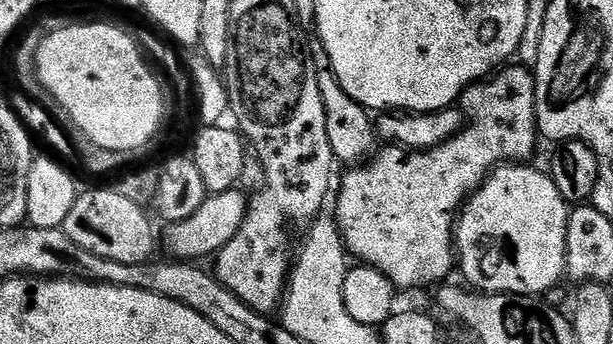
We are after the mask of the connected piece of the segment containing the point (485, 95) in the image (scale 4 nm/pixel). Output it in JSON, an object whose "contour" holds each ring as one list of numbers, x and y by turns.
{"contour":[[506,65,501,68,493,77,485,81,479,81,473,87,467,87,462,93,460,106,465,112,465,118,468,122,458,134,447,140,446,143,438,147,428,148,426,150,407,150,403,146,386,145,377,152,369,161,361,165,354,165,349,168,350,171,342,179,342,188,337,188,336,199,338,195,338,215,336,222,338,232,342,234,342,242,346,244,347,252,351,256,359,255,361,262,368,267,375,267,385,279,390,280,395,288,402,287,430,287,441,284,450,275,450,270,456,267,456,248,454,246,454,229,456,226,456,216,461,212,465,202,486,182,491,171,499,165,509,164,511,161,530,161,534,155,534,150,540,144,540,132,538,130,538,114,534,104,534,94,536,85,534,84,534,72,526,65]]}

